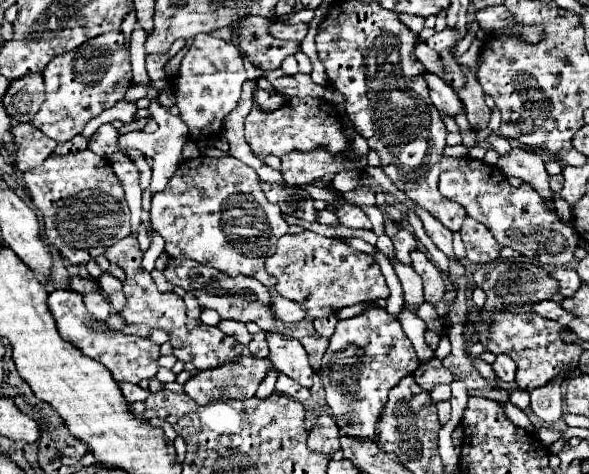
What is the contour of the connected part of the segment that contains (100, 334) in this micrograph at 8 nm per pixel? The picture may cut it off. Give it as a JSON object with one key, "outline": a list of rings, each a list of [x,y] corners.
{"outline":[[[52,291],[48,297],[50,311],[56,319],[60,335],[80,349],[86,357],[106,365],[118,383],[140,383],[142,379],[152,379],[158,373],[158,359],[160,359],[160,345],[152,343],[146,337],[124,335],[122,331],[110,331],[106,325],[92,321],[88,315],[82,295],[76,291]]]}

